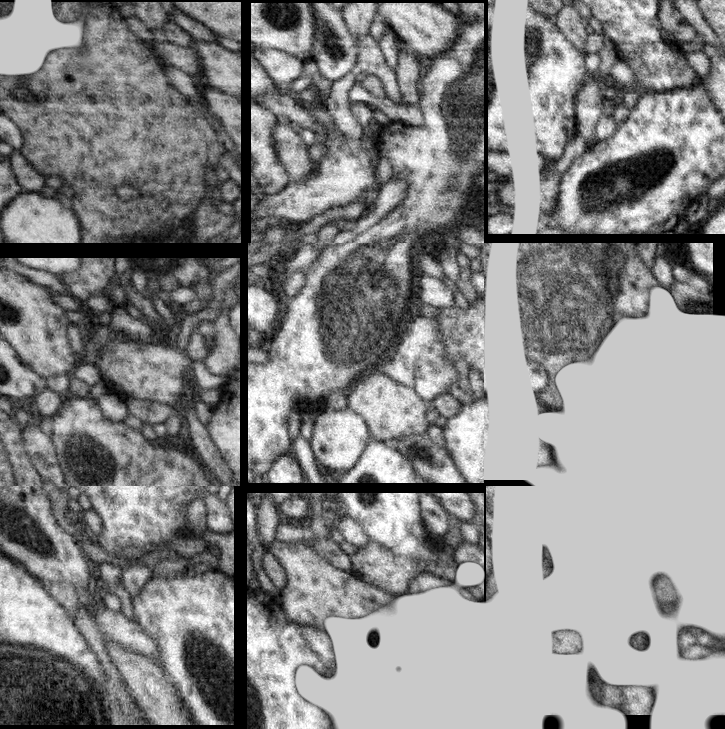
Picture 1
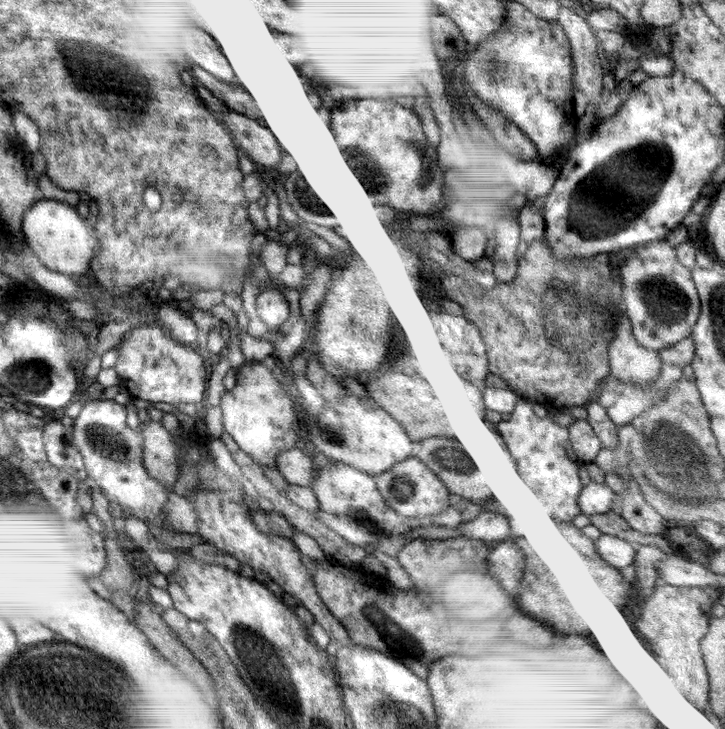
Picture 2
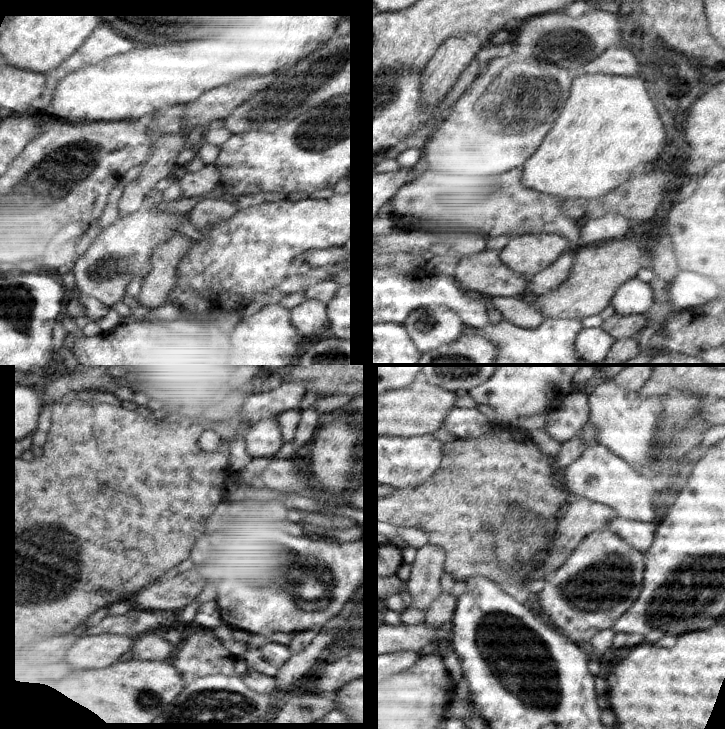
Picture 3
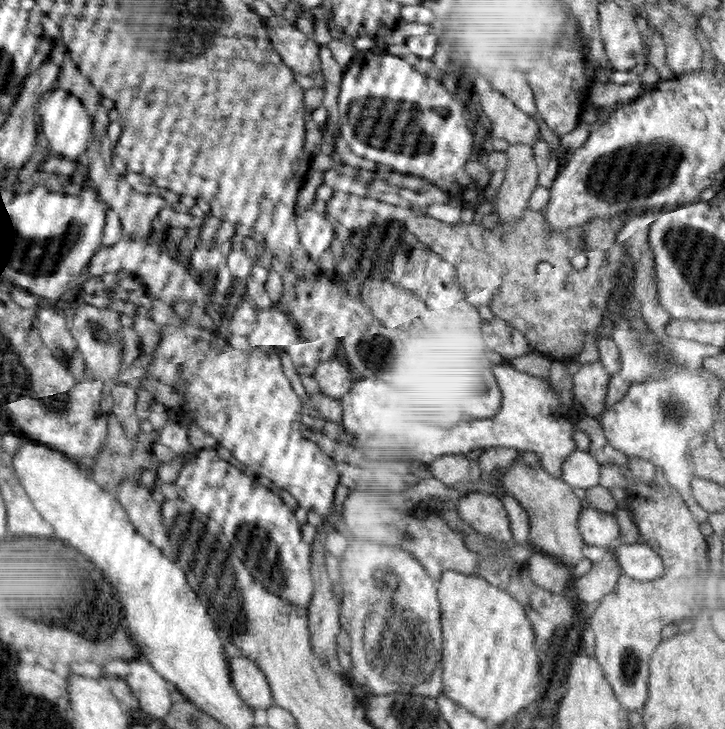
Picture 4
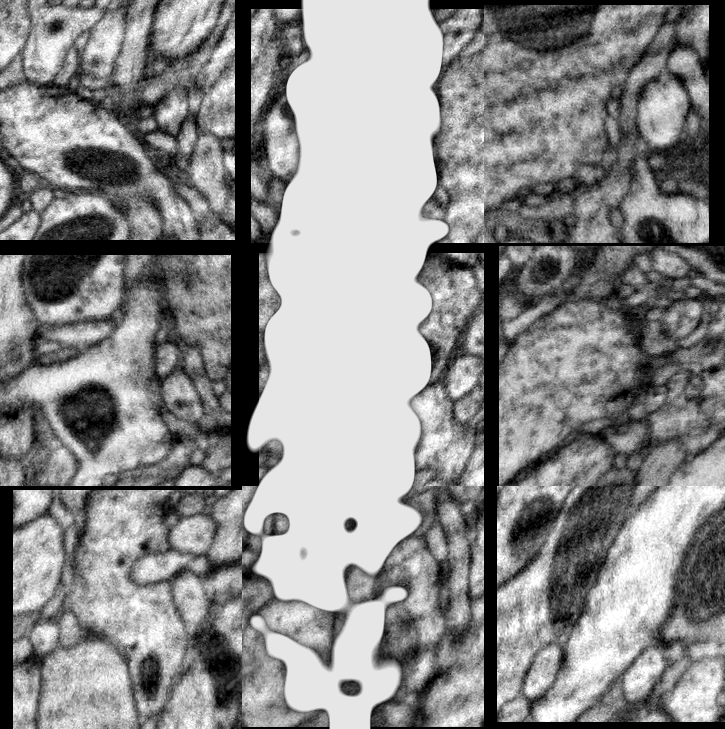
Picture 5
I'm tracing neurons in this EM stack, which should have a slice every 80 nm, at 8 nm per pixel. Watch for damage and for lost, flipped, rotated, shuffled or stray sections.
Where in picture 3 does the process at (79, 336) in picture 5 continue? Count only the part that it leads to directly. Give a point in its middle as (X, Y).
(640, 535)

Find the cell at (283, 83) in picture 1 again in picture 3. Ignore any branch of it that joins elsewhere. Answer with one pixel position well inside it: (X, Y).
(153, 646)

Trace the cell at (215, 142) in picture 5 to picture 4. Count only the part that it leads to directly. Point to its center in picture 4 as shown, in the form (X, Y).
(521, 170)

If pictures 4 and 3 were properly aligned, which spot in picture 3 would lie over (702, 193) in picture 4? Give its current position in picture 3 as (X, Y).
(587, 671)

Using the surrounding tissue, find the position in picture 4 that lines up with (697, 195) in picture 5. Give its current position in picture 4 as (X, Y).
(35, 194)

